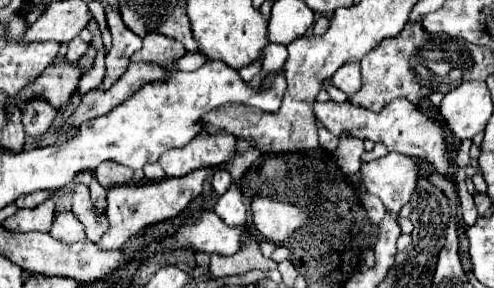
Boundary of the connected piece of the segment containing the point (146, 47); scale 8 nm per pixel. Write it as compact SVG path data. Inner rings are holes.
M150 31L142 39L142 43L144 43L142 49L138 49L130 57L130 61L150 61L150 63L158 63L158 65L166 67L168 61L174 61L186 53L186 49L180 41L162 37L162 33L154 33L154 31Z

